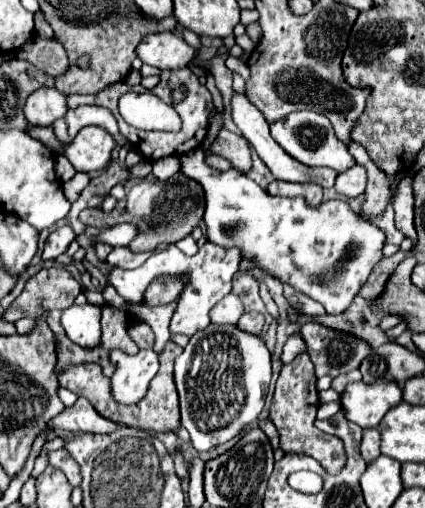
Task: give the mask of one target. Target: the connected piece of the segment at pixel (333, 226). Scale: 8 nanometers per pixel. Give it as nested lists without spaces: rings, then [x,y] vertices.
[[[193,150],[181,156],[181,172],[187,178],[193,178],[203,186],[205,192],[205,214],[203,222],[207,228],[209,242],[217,242],[223,246],[241,246],[245,258],[255,258],[255,262],[279,278],[281,282],[291,284],[295,290],[311,296],[321,302],[327,314],[341,314],[361,288],[367,282],[373,266],[381,260],[381,248],[385,244],[385,234],[371,222],[359,218],[357,212],[349,208],[347,202],[331,200],[321,204],[319,208],[311,208],[303,198],[277,198],[269,196],[259,184],[249,180],[245,174],[237,170],[215,170],[205,164],[203,150]]]

